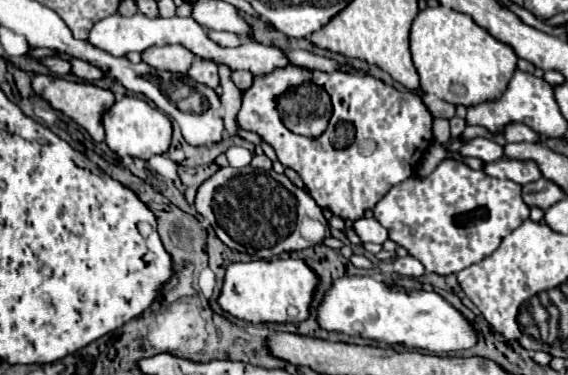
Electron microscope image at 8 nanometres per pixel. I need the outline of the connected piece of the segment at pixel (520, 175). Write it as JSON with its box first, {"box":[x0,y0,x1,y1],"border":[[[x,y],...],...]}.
{"box":[483,159,541,185],"border":[[[505,159],[505,161],[497,161],[497,163],[485,163],[483,171],[491,177],[497,177],[497,179],[511,179],[519,185],[541,179],[541,173],[539,173],[537,165],[533,165],[533,161]]]}

